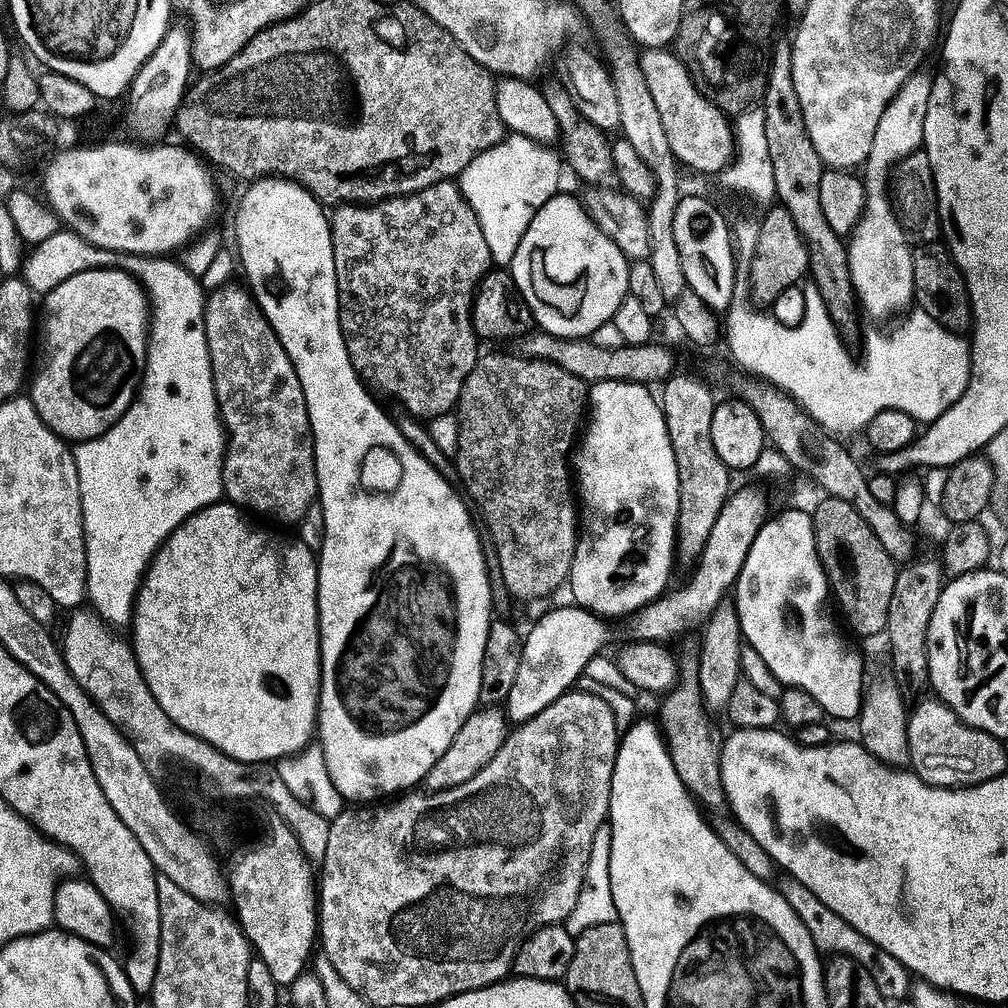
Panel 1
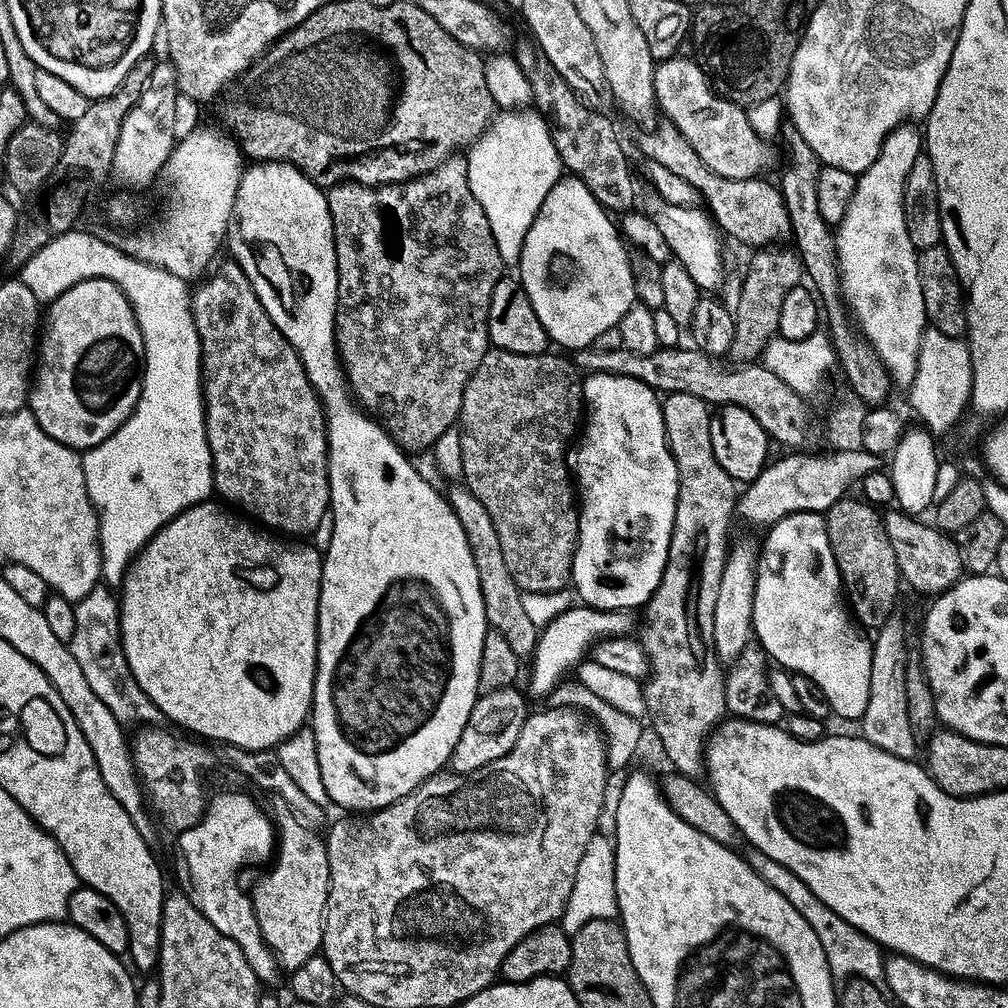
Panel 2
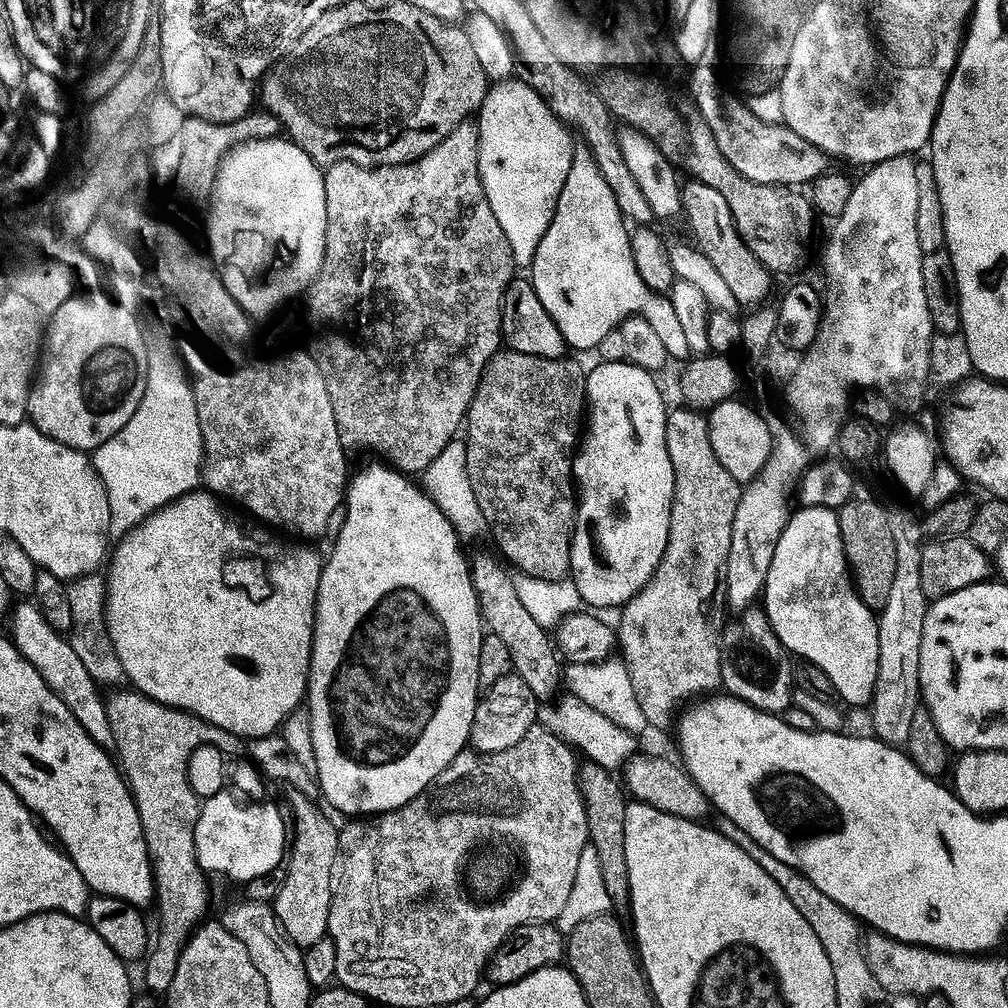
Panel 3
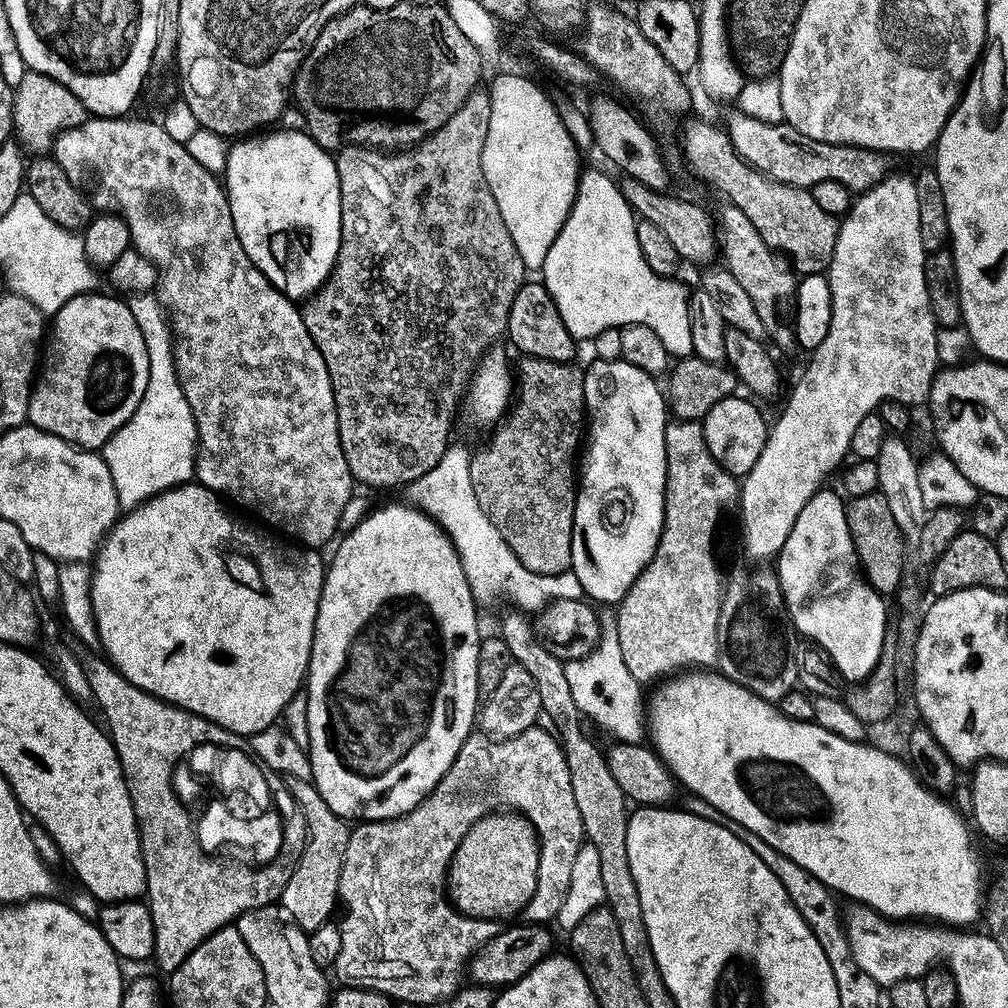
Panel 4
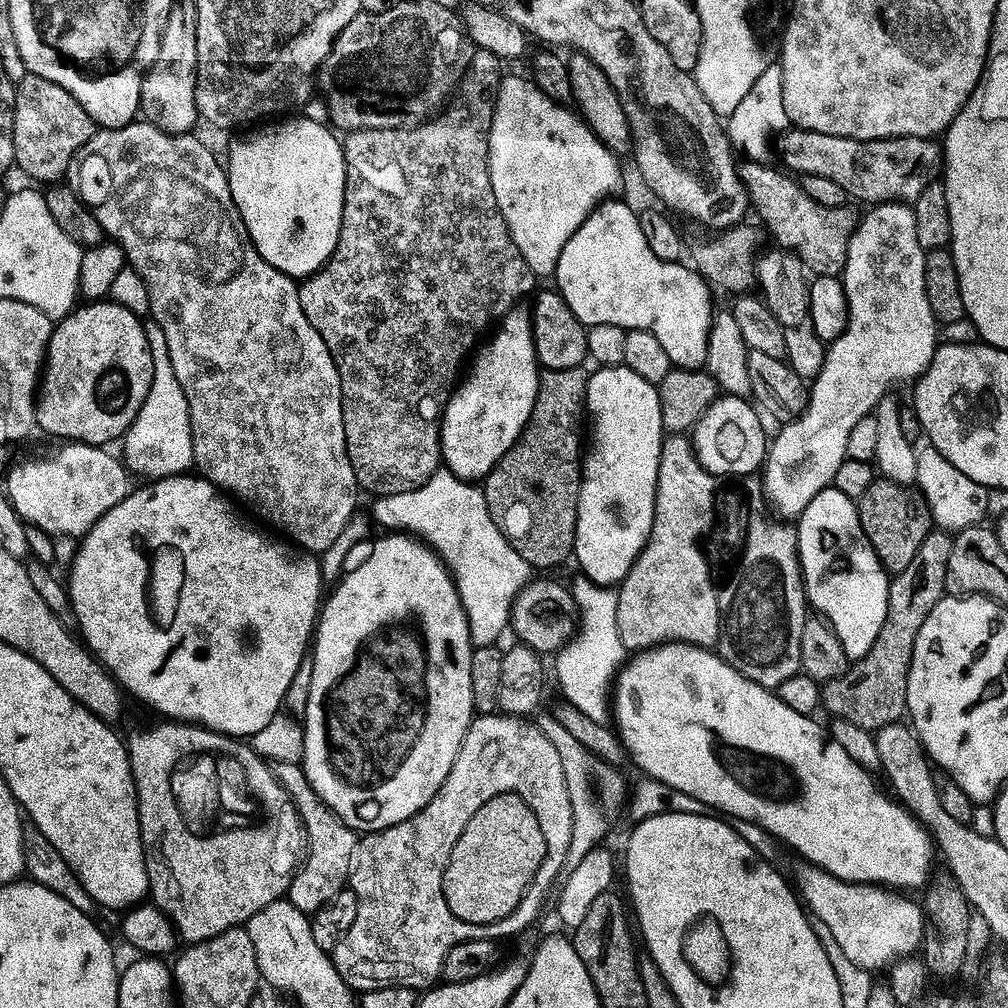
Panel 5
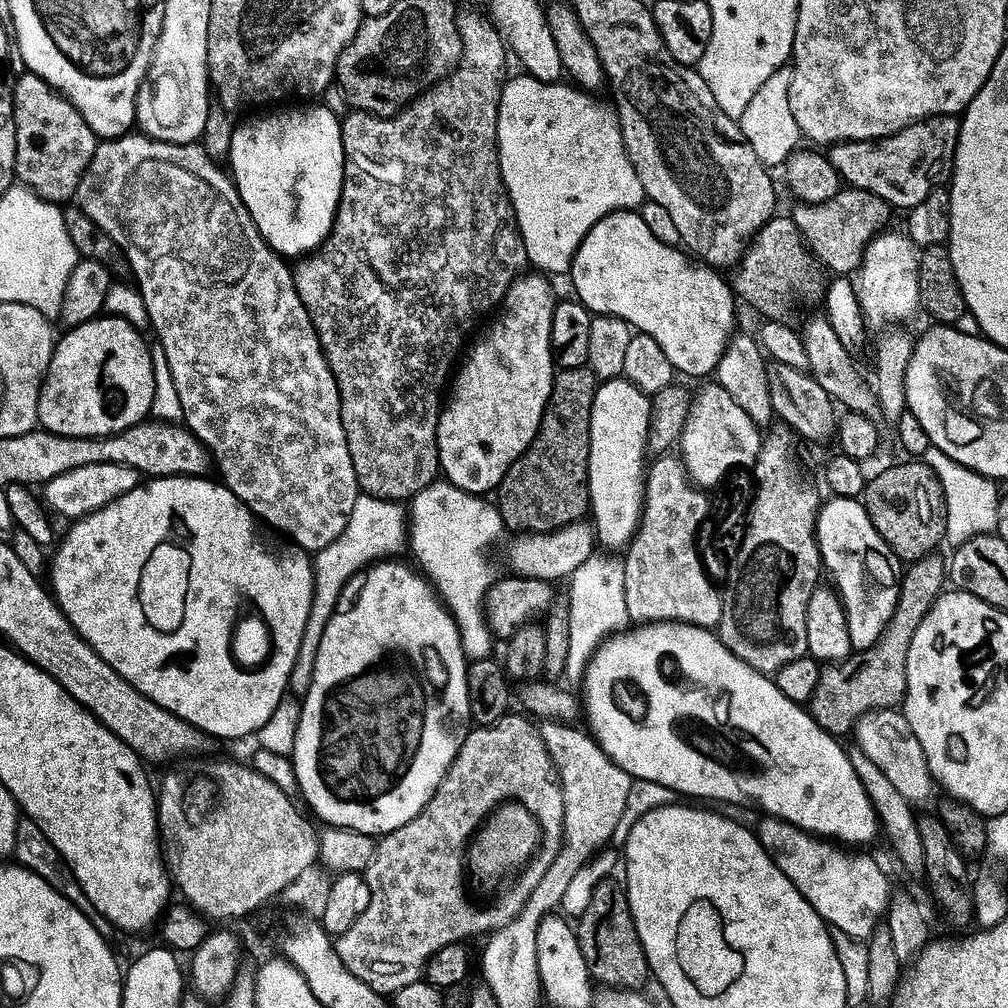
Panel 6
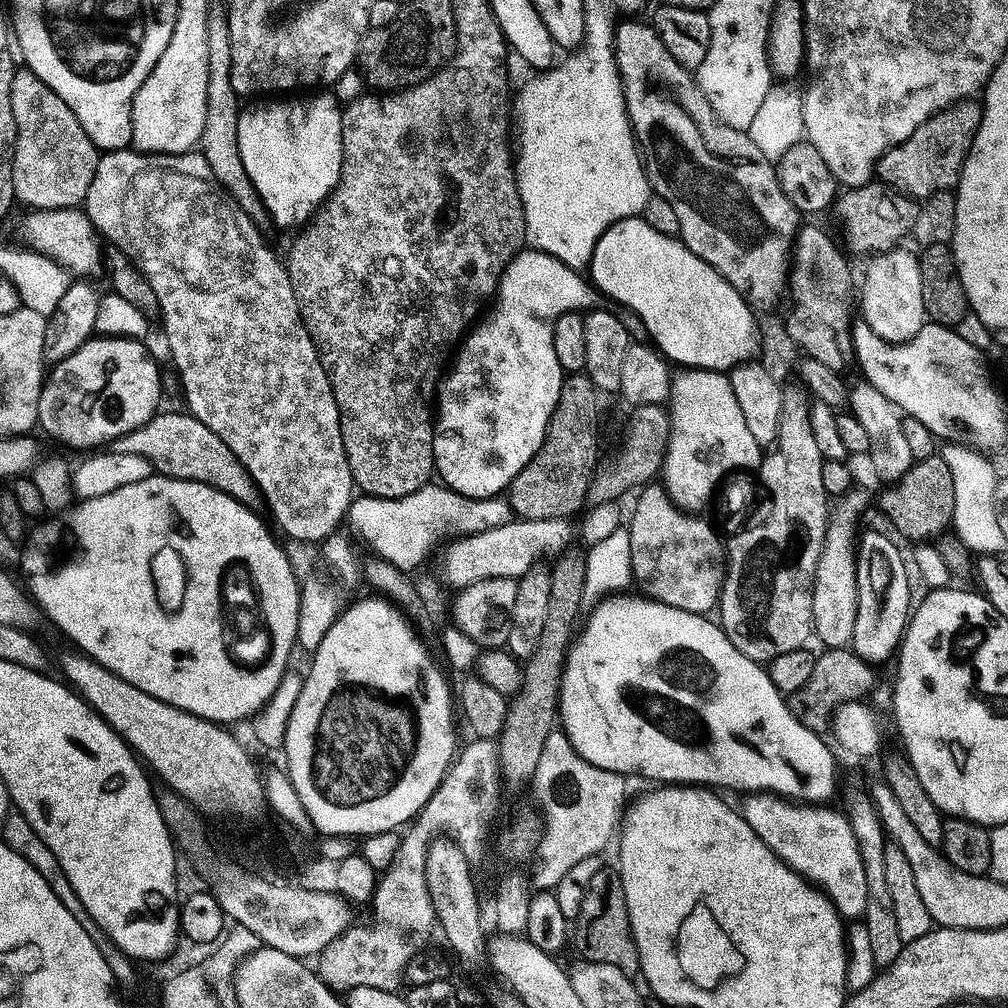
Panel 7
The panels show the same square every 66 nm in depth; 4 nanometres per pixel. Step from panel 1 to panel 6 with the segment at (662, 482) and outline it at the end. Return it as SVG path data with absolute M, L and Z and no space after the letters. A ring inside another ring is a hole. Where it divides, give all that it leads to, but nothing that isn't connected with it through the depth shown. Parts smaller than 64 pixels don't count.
M625 378L603 381L603 383L601 383L596 389L594 410L592 411L592 421L590 422L590 470L588 471L588 502L590 505L590 516L594 521L596 529L596 539L601 549L627 549L628 545L631 544L632 539L636 537L636 531L638 530L640 519L644 513L644 482L646 479L646 460L644 464L644 458L646 459L646 457L649 455L648 432L651 430L652 410L652 401L650 396Z

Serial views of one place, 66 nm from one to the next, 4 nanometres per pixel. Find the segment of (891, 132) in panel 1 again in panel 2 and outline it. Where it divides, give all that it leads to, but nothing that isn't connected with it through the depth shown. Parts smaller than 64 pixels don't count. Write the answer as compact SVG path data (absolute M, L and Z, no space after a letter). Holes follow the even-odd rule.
M915 127L898 128L888 137L878 162L874 162L874 166L870 166L870 170L859 177L850 210L846 210L846 218L834 232L844 298L865 339L872 344L891 377L895 381L901 380L904 386L911 385L916 378L916 370L920 367L920 353L924 350L924 333L930 328L920 277L920 252L908 229L906 207L908 179L914 170L914 162L918 162L926 148L925 137L921 133L919 136L912 128Z

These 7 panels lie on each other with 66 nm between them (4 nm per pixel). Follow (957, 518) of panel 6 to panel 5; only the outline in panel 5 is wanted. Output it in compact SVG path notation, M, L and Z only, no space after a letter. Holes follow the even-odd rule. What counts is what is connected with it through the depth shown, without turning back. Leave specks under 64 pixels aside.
M931 446L924 447L917 453L917 487L921 488L921 495L925 501L929 513L933 518L933 523L941 530L949 534L960 533L968 528L979 525L987 517L987 502L989 498L989 489L981 486L980 483L974 482L973 479L967 478L957 467L951 466L941 452Z

